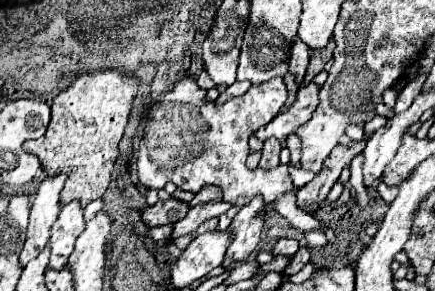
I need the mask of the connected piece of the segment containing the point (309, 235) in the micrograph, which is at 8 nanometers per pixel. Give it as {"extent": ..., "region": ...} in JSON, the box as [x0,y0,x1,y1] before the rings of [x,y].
{"extent":[305,231,327,249],"region":[[[305,231],[305,239],[311,249],[321,249],[327,244],[326,236],[321,231]]]}

